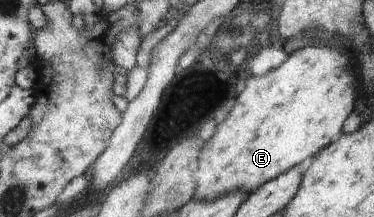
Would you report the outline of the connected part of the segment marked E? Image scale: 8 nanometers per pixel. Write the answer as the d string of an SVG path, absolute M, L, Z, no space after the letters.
M302 47L294 51L280 67L268 71L262 77L250 77L244 91L238 95L236 105L216 127L214 137L206 143L200 155L202 177L193 198L213 200L234 190L244 190L250 194L291 167L302 166L304 159L315 156L323 147L330 146L332 141L338 141L342 137L342 125L356 103L354 97L358 81L352 71L346 75L348 61L350 59L338 49Z

